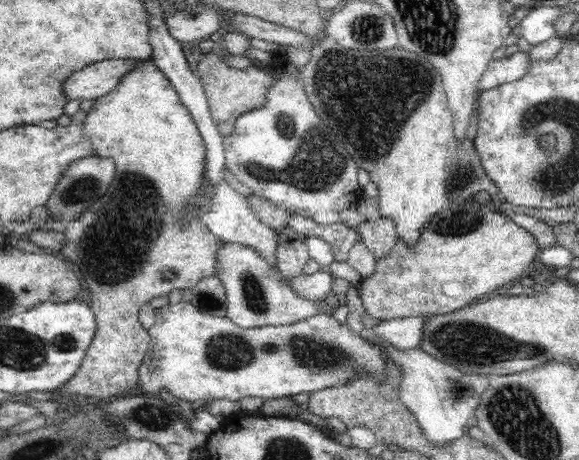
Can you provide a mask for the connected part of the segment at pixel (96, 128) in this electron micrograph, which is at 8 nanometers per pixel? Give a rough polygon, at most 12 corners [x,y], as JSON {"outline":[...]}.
{"outline":[[141,61],[81,123],[117,167],[56,253],[95,333],[47,401],[137,383],[139,311],[216,273],[196,123]]}

